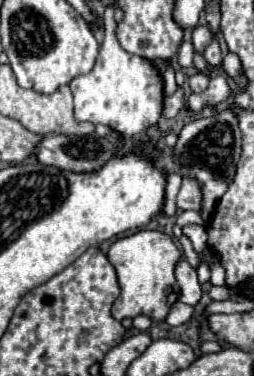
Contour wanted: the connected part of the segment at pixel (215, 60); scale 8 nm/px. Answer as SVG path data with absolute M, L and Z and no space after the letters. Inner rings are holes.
M213 36L213 42L207 46L207 50L203 52L205 60L213 66L213 68L221 68L221 60L223 60L223 52L221 52L221 46L219 46L219 40L217 36Z

